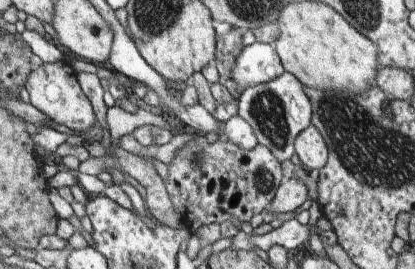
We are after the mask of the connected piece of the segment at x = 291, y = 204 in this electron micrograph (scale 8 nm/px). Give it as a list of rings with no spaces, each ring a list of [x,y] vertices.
[[[291,178],[287,182],[282,182],[276,192],[275,198],[269,206],[261,212],[263,224],[268,224],[273,220],[273,214],[285,214],[293,212],[299,206],[303,206],[309,199],[307,195],[307,186],[299,178]]]

